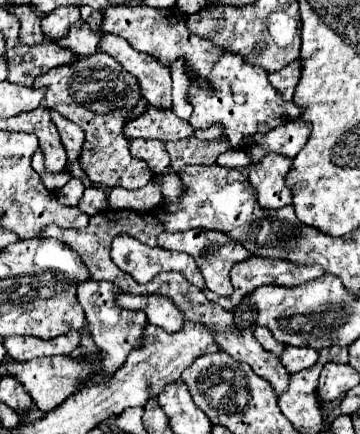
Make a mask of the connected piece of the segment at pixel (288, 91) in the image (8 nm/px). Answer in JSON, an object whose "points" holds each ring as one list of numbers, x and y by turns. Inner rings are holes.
{"points":[[294,60,292,64,284,66,282,70,278,72,272,72,268,78,272,82,272,86,284,96,284,100,292,100,294,96,294,88,300,80,300,72,302,72,302,60]]}

